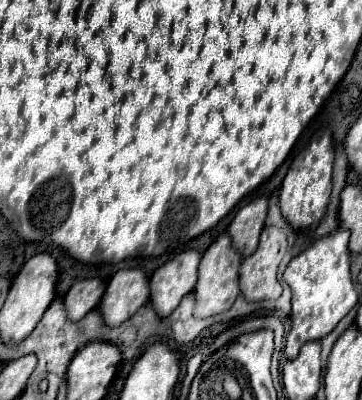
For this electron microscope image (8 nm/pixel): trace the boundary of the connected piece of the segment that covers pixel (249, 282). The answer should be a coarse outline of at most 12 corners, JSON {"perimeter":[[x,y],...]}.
{"perimeter":[[274,225],[240,265],[248,301],[282,293],[276,271],[286,235]]}

